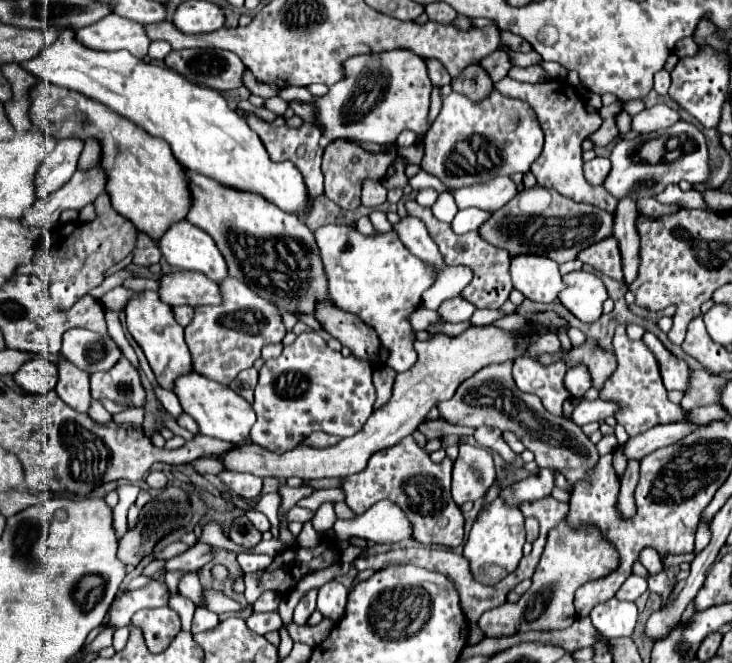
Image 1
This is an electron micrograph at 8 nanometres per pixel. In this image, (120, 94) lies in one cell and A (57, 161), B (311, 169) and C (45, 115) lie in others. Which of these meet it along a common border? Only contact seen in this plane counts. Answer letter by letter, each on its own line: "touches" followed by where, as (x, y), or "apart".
A: apart
B: touches (279, 161)
C: touches (121, 116)

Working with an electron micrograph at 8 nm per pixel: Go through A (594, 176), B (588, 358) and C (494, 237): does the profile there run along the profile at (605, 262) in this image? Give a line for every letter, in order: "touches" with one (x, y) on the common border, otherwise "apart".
A: apart
B: apart
C: touches (593, 244)

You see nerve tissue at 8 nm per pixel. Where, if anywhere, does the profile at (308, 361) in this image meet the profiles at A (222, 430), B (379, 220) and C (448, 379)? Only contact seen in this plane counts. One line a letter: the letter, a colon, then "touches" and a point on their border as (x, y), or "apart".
A: touches (256, 418)
B: apart
C: touches (273, 451)

